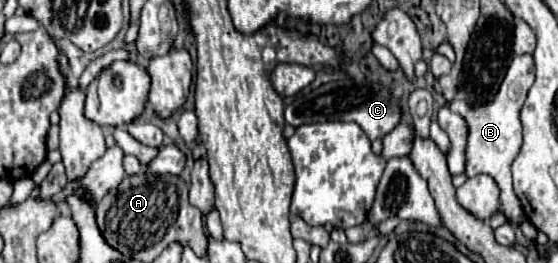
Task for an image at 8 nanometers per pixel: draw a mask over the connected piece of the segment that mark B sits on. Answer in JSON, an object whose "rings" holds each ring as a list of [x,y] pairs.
{"rings":[[[526,55],[514,57],[514,61],[508,67],[506,77],[502,79],[496,95],[482,103],[482,105],[472,105],[462,99],[450,101],[450,111],[458,113],[464,117],[468,125],[468,141],[466,141],[466,175],[474,177],[480,173],[488,173],[494,177],[494,181],[500,187],[500,199],[502,199],[502,209],[506,217],[512,217],[516,223],[522,223],[524,211],[520,209],[520,201],[512,189],[512,173],[510,165],[520,153],[522,145],[522,125],[520,125],[520,109],[526,101],[528,89],[532,87],[534,81],[534,69],[532,69],[532,59],[528,61]]]}

